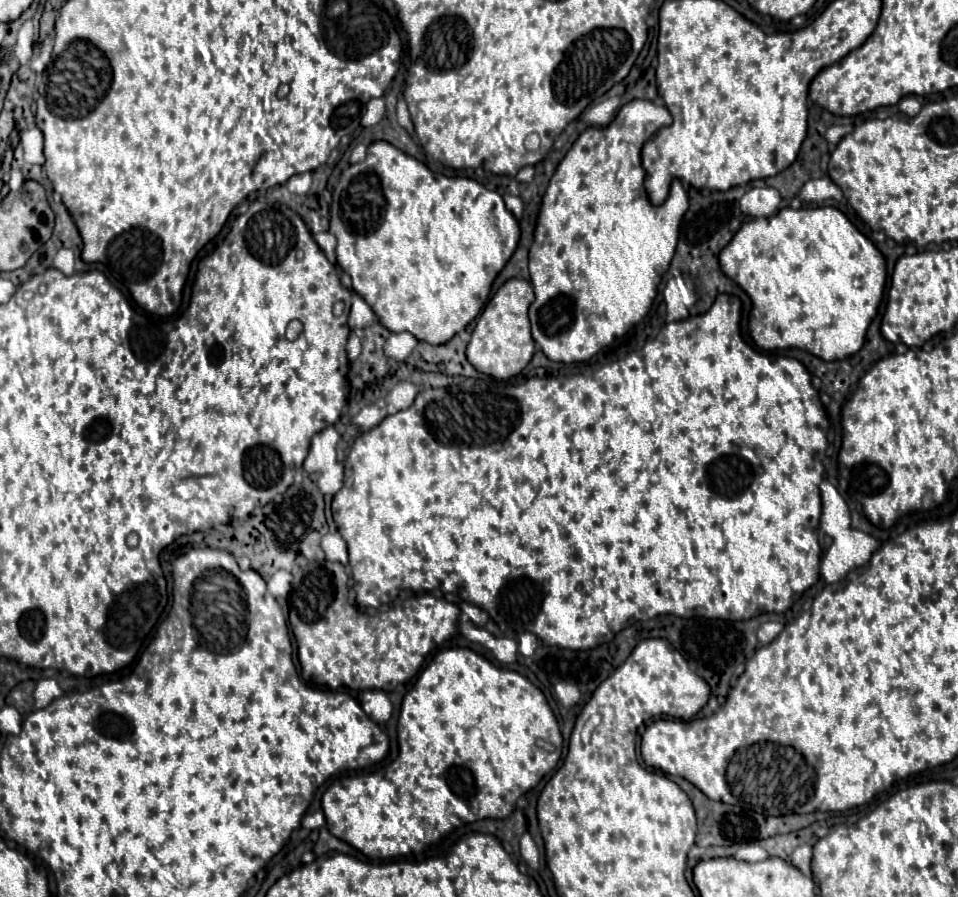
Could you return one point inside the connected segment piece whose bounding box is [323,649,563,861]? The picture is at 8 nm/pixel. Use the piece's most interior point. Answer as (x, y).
(468, 731)

